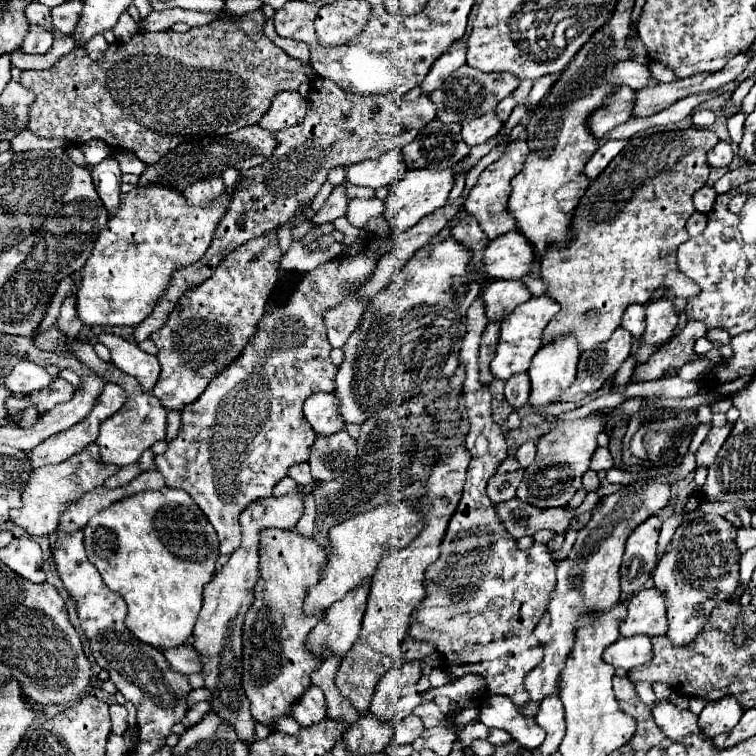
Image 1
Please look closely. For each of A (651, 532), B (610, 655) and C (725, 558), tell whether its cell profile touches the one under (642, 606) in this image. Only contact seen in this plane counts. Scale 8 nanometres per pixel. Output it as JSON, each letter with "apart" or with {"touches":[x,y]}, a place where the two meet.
{"A":{"touches":[637,591]},"B":{"touches":[636,635]},"C":{"touches":[665,607]}}

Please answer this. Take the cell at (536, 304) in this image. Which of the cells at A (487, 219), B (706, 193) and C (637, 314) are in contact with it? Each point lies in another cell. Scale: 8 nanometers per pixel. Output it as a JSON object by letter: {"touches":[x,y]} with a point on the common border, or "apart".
{"A":"apart","B":"apart","C":"apart"}

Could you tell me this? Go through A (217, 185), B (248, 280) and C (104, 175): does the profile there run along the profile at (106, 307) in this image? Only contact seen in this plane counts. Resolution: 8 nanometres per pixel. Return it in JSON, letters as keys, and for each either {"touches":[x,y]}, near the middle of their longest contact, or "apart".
{"A":{"touches":[202,204]},"B":"apart","C":{"touches":[119,206]}}

